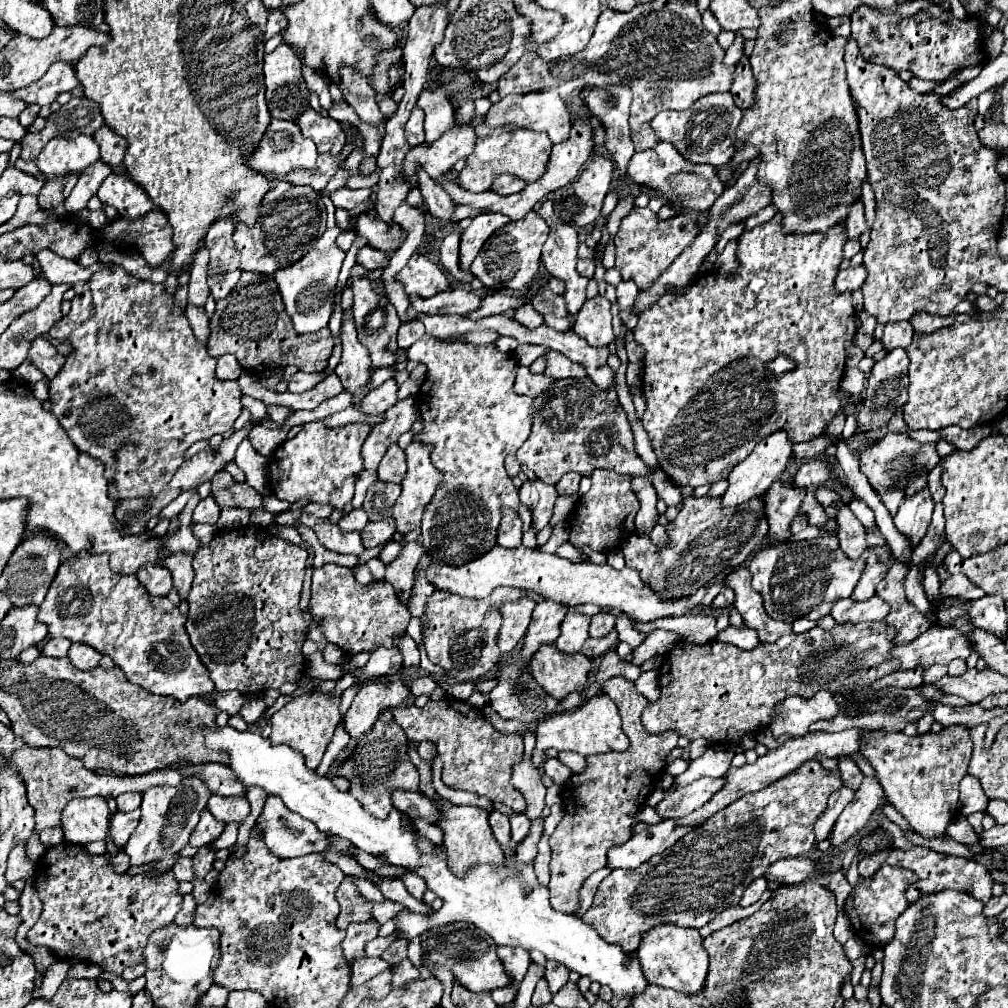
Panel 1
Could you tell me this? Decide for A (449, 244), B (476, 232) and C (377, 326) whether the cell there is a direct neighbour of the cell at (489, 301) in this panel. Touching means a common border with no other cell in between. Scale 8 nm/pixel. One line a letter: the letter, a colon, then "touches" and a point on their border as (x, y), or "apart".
A: apart
B: apart
C: apart

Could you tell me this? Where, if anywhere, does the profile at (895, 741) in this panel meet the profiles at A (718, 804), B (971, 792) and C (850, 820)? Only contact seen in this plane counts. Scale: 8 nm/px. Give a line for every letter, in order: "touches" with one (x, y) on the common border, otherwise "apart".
A: touches (867, 738)
B: touches (959, 793)
C: touches (880, 785)

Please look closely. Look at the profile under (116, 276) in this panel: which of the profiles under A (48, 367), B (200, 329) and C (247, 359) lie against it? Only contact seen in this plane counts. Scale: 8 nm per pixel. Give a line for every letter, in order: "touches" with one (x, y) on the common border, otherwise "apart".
A: touches (60, 370)
B: touches (192, 328)
C: touches (209, 353)

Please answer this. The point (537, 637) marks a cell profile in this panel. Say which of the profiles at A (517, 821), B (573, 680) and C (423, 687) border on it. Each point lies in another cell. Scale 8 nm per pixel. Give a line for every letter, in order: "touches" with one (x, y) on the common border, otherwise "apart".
A: apart
B: touches (539, 649)
C: apart

